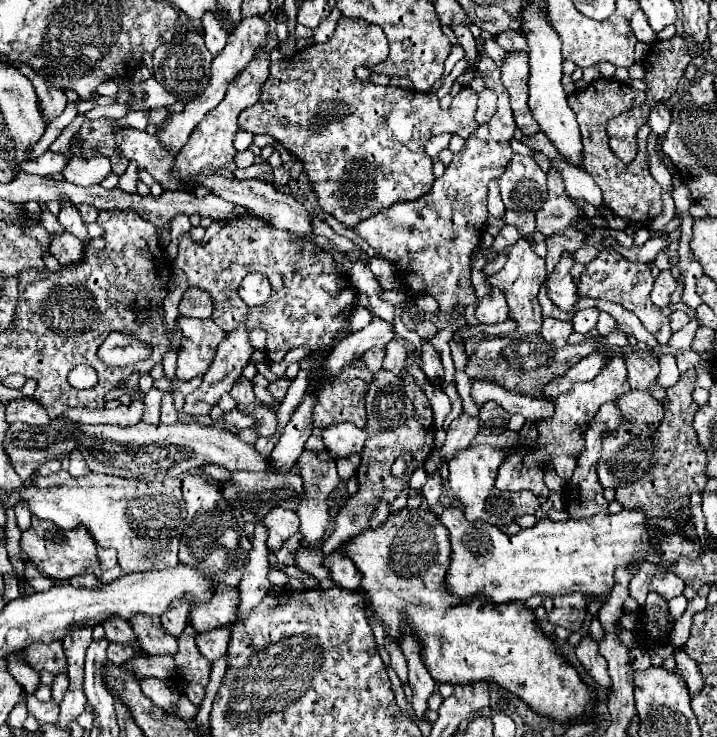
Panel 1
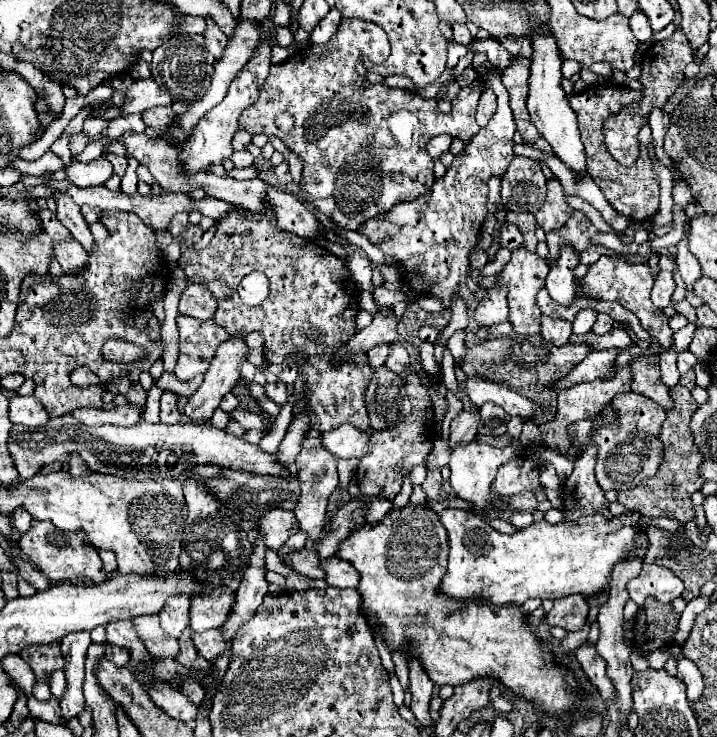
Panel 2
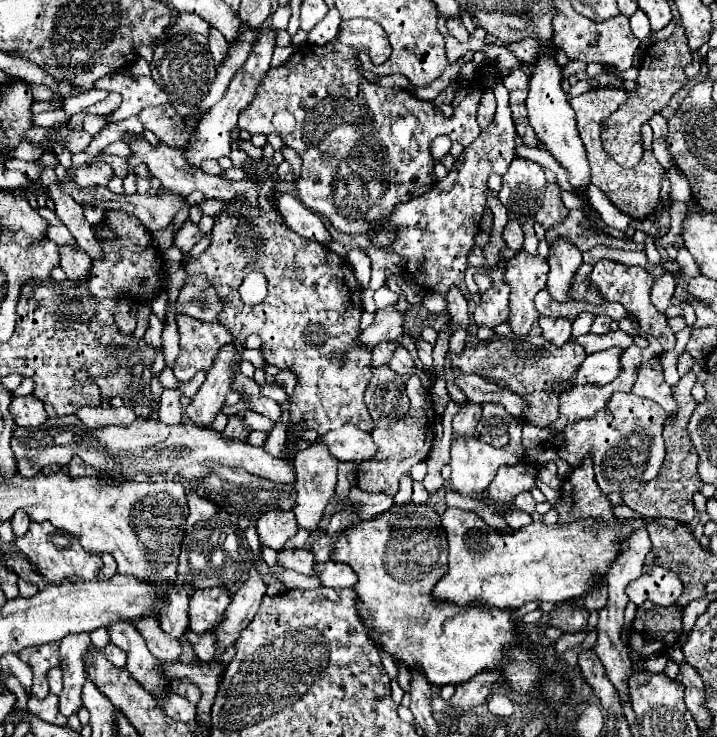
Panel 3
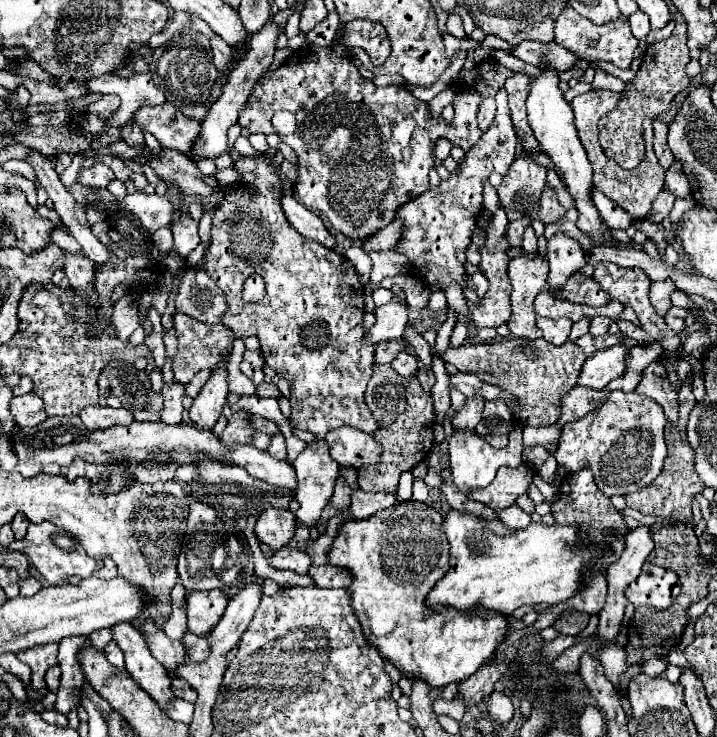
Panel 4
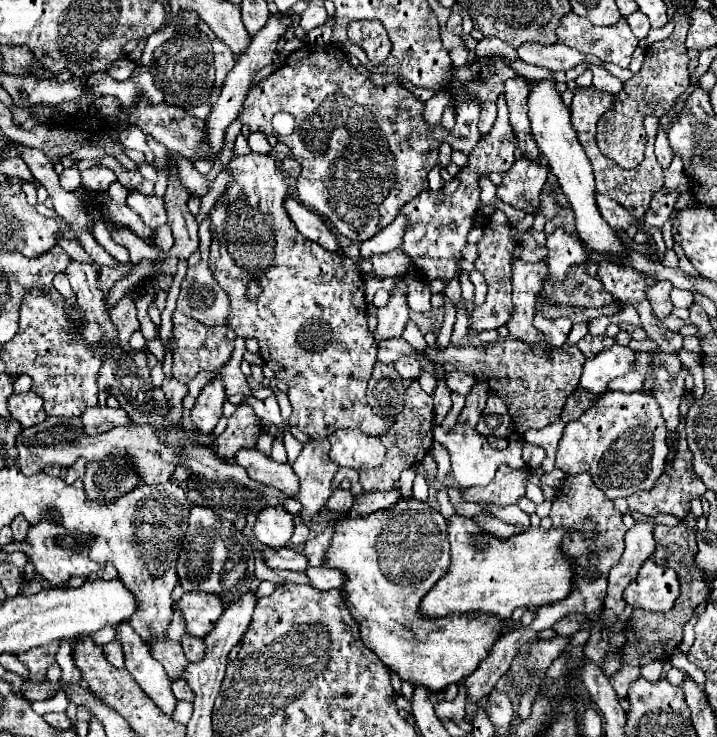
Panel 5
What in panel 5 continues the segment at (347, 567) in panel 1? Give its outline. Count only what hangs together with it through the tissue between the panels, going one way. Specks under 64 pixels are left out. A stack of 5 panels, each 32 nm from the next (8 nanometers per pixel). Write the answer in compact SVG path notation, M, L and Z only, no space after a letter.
M318 566L318 568L308 568L306 576L310 578L310 586L314 586L316 590L332 590L332 588L340 588L340 584L344 584L344 574L326 566Z

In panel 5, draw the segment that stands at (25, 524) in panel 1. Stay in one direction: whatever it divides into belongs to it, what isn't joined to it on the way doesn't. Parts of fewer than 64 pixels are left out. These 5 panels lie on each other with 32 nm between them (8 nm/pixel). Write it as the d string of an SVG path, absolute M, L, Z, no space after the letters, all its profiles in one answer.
M16 516L16 520L10 524L12 532L14 532L14 542L22 542L26 538L26 532L28 532L28 522L24 520L24 516Z

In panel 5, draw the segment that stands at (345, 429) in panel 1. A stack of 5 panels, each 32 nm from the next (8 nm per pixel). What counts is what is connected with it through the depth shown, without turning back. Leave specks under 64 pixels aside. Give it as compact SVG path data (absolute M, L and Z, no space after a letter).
M338 430L330 434L328 440L332 444L330 458L338 466L362 470L382 466L386 460L384 444L360 430Z

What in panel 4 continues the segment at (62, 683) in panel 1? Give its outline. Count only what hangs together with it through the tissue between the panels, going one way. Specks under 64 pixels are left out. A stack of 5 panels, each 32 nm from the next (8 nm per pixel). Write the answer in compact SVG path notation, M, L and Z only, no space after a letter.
M60 666L48 668L48 672L46 672L46 684L48 684L48 688L52 692L58 692L58 688L60 688Z

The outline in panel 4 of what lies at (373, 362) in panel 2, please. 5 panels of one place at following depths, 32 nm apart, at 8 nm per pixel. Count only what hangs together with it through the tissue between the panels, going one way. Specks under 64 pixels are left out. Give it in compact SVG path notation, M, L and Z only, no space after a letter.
M390 340L380 342L376 346L376 364L390 364L400 352L408 352L408 344L404 340Z

